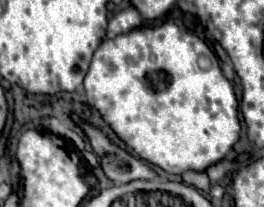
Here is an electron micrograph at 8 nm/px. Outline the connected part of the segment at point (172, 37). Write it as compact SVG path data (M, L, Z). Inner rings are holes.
M172 22L136 28L128 34L104 40L94 52L90 70L84 78L84 92L88 104L104 116L112 130L140 158L170 174L184 174L188 170L204 172L208 166L220 162L240 136L238 100L232 84L222 74L218 56L202 38L180 30ZM202 62L208 62L208 66L202 68Z

